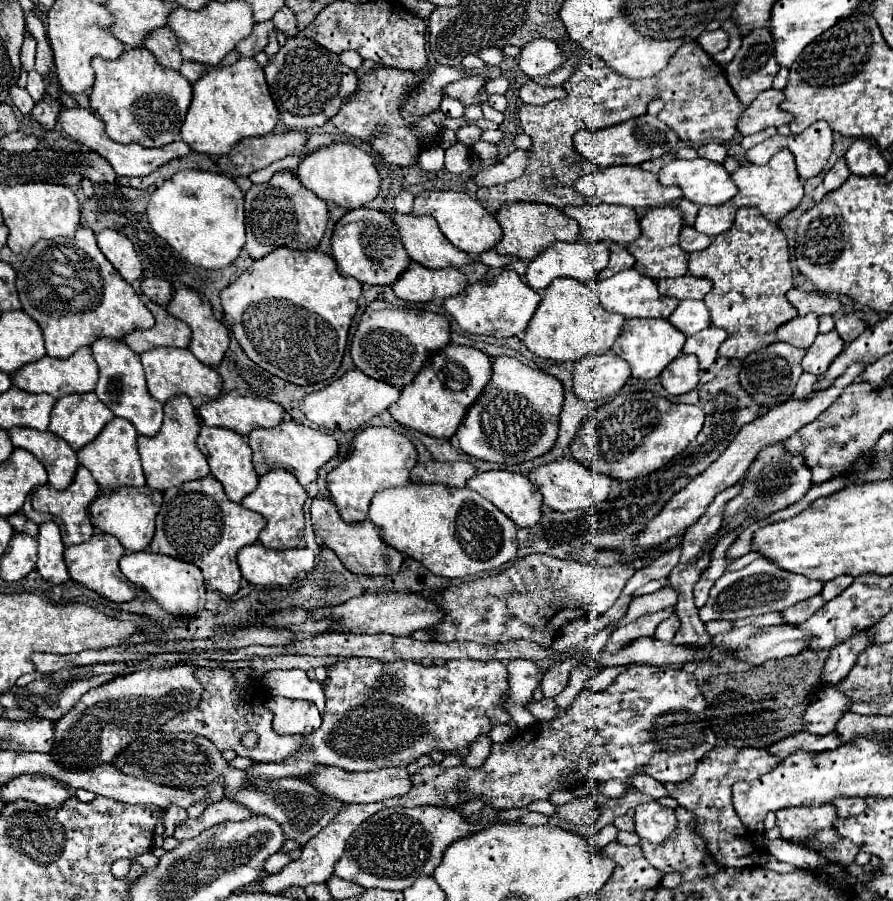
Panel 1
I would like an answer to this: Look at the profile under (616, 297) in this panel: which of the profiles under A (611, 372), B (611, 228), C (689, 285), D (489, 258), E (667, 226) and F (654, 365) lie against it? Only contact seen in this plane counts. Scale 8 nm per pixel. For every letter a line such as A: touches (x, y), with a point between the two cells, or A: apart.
A: apart
B: apart
C: touches (665, 294)
D: apart
E: touches (644, 274)
F: touches (647, 317)

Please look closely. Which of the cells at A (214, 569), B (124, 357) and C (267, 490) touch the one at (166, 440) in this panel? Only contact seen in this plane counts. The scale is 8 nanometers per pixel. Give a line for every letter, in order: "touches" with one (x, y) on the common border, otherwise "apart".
A: touches (185, 481)
B: touches (160, 426)
C: apart

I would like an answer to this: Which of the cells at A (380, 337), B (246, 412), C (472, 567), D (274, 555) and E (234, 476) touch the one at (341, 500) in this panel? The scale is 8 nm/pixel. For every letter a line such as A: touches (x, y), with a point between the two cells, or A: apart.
A: apart
B: apart
C: touches (382, 490)
D: apart
E: apart

